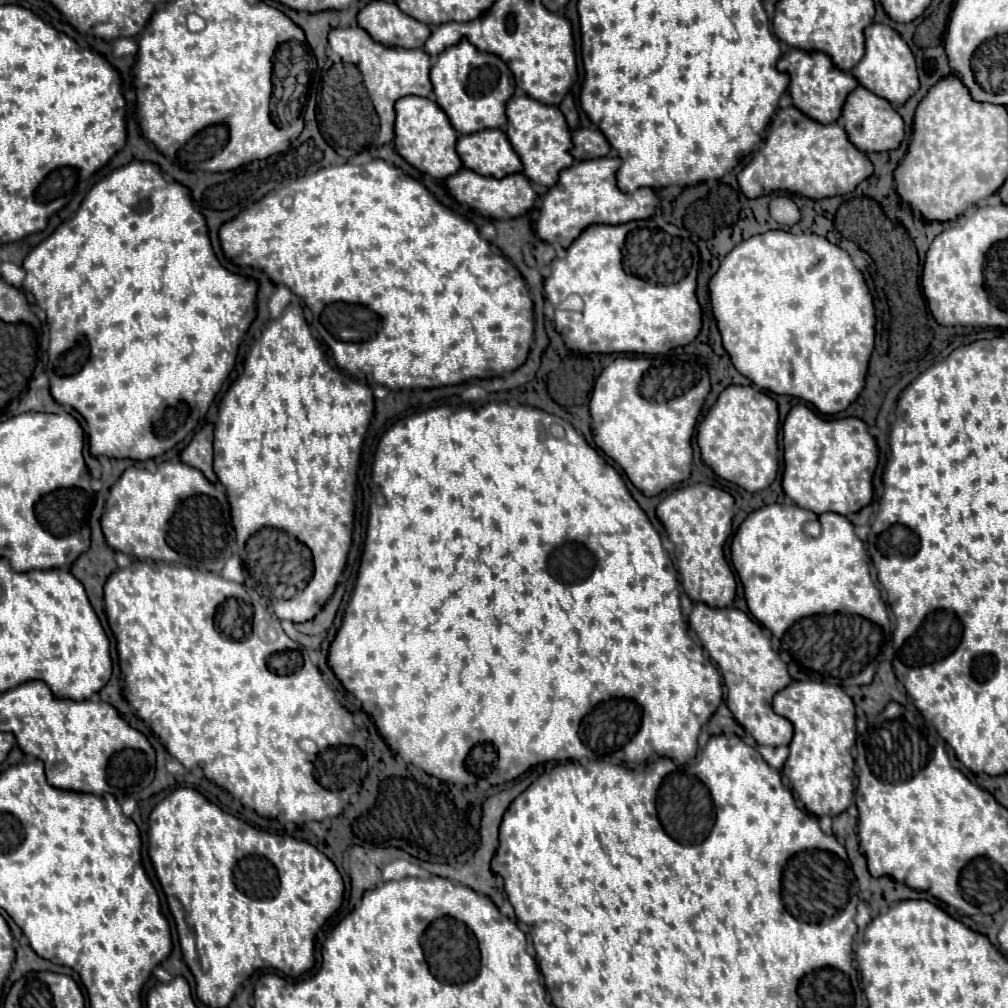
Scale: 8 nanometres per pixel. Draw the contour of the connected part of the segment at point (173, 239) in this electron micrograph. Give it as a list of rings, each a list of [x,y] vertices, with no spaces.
[[[130,162],[102,178],[82,200],[78,212],[72,220],[62,222],[52,236],[40,242],[26,258],[24,258],[26,280],[22,288],[30,292],[38,304],[38,308],[48,312],[48,328],[50,328],[50,344],[48,344],[48,380],[50,380],[50,394],[60,406],[72,406],[78,414],[84,416],[88,424],[88,444],[90,456],[100,458],[130,458],[130,460],[148,460],[162,456],[164,452],[172,450],[178,442],[182,442],[200,418],[206,416],[210,402],[218,394],[222,382],[230,374],[238,344],[246,334],[250,322],[254,320],[254,300],[256,300],[256,282],[236,276],[220,266],[216,260],[210,240],[206,220],[200,212],[192,206],[190,190],[180,186],[178,182],[166,182],[162,172],[156,164],[148,162]]]

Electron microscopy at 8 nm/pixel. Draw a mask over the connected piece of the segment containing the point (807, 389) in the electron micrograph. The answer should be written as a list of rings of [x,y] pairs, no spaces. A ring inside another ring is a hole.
[[[766,232],[738,244],[708,284],[712,314],[732,366],[758,388],[814,404],[822,414],[838,414],[856,400],[874,346],[874,304],[850,256],[816,234]]]

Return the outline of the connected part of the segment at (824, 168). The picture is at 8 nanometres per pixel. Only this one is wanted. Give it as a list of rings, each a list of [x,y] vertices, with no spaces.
[[[788,106],[774,116],[764,146],[738,174],[738,184],[746,198],[760,198],[776,190],[786,190],[820,200],[826,196],[848,194],[870,174],[872,164],[868,156],[850,144],[842,126],[836,122],[824,126],[810,120],[794,106]]]

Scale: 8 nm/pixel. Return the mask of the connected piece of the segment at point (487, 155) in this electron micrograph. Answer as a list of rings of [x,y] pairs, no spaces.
[[[482,130],[468,136],[460,136],[456,152],[466,168],[476,174],[504,178],[522,172],[522,162],[512,150],[502,130]]]

